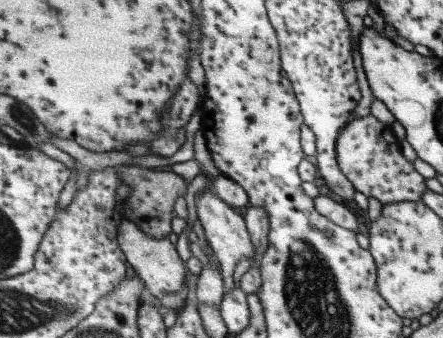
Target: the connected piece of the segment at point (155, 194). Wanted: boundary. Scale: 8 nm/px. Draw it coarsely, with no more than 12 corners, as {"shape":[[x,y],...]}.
{"shape":[[121,166],[131,187],[127,219],[157,239],[171,235],[185,179],[172,171]]}

